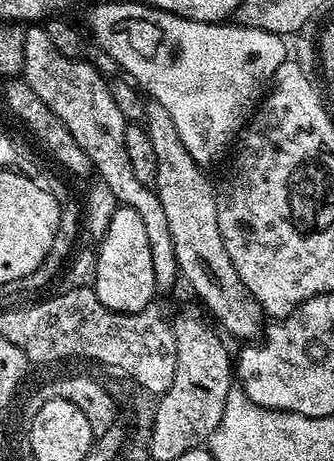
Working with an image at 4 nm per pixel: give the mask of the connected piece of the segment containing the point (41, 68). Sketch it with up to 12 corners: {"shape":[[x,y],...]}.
{"shape":[[26,28],[25,80],[97,179],[136,210],[155,289],[179,283],[168,218],[124,146],[107,77]]}

